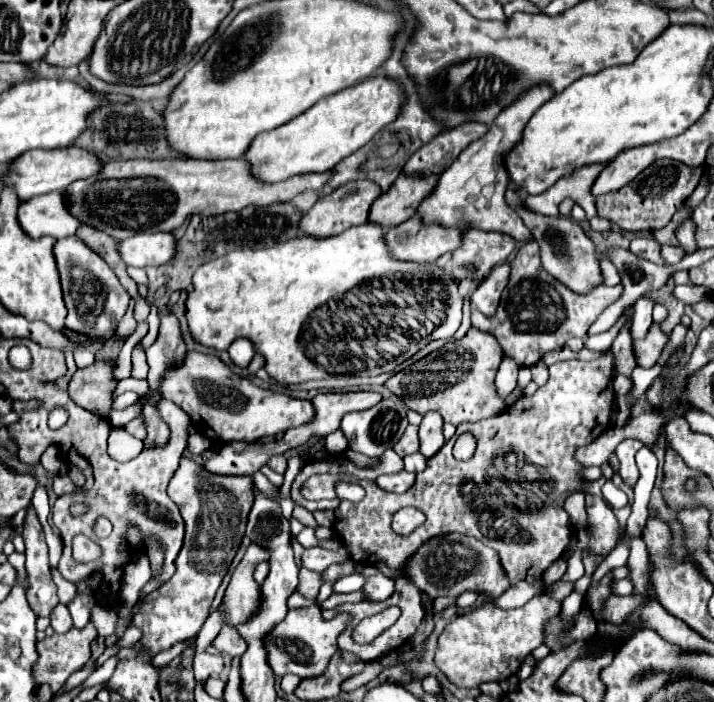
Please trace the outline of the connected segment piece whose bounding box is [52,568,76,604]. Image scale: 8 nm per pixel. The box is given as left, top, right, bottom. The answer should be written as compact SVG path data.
M56 568L52 570L52 580L54 580L54 584L58 586L58 598L60 598L60 602L62 602L62 604L68 604L68 602L76 596L74 584L68 582L68 580L64 580Z

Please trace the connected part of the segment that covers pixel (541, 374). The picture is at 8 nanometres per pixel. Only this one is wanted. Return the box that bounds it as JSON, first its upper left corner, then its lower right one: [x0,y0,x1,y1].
[530,362,548,386]

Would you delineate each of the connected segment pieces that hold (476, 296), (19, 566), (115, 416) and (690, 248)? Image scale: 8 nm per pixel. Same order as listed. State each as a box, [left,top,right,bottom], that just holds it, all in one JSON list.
[[472,264,508,316],[8,552,24,586],[108,388,152,426],[676,218,698,254]]

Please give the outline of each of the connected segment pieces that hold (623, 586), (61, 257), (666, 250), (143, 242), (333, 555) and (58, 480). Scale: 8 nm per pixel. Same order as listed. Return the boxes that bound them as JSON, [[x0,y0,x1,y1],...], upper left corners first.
[[614,578,634,596],[54,236,130,338],[660,246,684,266],[120,232,178,266],[302,546,350,572],[52,474,76,496]]

